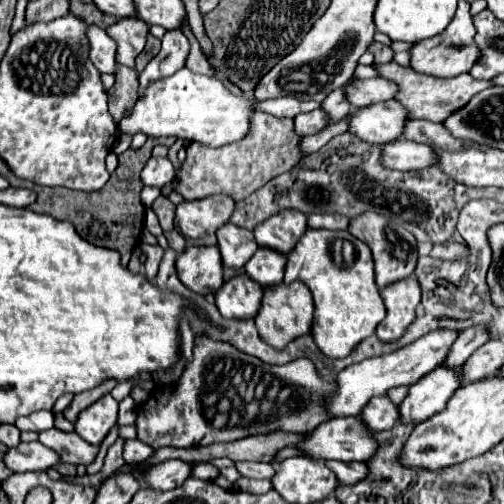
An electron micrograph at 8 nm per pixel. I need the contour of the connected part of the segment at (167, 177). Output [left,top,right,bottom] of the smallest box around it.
[142,158,174,188]

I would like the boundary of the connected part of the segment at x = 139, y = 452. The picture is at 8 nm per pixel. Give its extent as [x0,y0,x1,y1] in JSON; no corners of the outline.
[124,438,154,464]

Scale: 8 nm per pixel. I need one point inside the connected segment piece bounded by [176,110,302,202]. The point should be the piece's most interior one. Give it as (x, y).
(270, 148)

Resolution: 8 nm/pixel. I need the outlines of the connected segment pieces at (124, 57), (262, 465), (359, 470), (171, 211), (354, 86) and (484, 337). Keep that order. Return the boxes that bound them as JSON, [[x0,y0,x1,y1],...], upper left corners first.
[[106,16,150,68],[236,462,274,478],[326,460,368,484],[152,196,176,232],[346,78,398,108],[440,326,488,368]]

